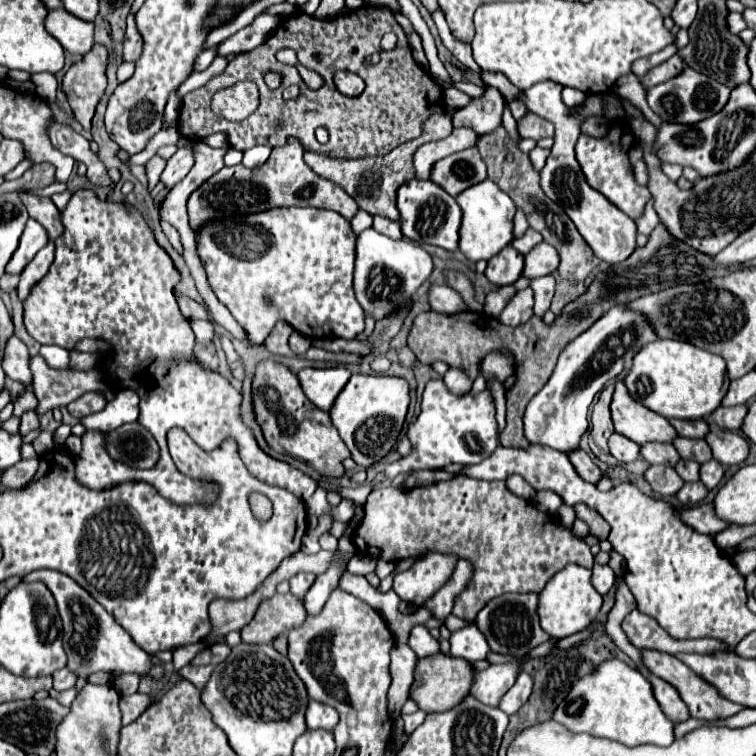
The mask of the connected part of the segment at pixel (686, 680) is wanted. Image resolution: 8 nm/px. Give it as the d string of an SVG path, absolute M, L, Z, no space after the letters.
M648 650L648 652L642 652L642 656L644 656L644 664L652 670L654 676L658 676L658 678L670 682L670 684L680 692L680 696L682 696L682 700L686 702L686 706L688 706L692 718L708 720L708 722L712 722L712 720L724 720L724 718L730 718L730 716L734 716L744 708L740 704L730 702L730 700L724 700L724 696L720 696L718 690L716 690L712 684L700 680L700 676L696 676L692 670L688 670L686 664L682 664L682 662L680 662L678 658L674 658L672 654Z

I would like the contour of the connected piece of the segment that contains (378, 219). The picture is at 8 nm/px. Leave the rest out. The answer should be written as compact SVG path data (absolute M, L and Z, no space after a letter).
M374 216L374 228L384 234L384 236L390 236L394 240L400 240L402 238L402 232L400 232L400 222L392 222L388 218L382 218L382 216Z

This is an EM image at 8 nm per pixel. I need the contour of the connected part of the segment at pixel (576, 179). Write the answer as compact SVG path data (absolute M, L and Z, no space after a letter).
M540 82L540 84L532 86L530 90L520 92L520 100L528 106L530 112L536 112L538 116L556 124L552 154L548 156L546 166L540 172L542 190L548 194L550 200L554 200L558 206L564 208L564 212L572 218L572 222L576 224L576 228L582 234L582 238L586 240L586 244L594 250L594 254L600 260L604 260L608 264L620 264L636 250L636 222L632 218L628 218L624 212L620 212L620 208L616 208L608 198L604 198L600 192L596 192L594 188L588 186L588 182L580 170L580 164L576 160L576 154L574 154L574 146L580 136L580 124L588 116L604 116L606 114L604 96L590 94L590 96L586 96L586 100L580 106L566 106L560 94L562 94L562 86L552 84L552 82Z

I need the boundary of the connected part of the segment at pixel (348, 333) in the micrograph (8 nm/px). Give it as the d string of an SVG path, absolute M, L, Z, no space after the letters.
M272 208L244 216L244 222L216 220L202 228L200 250L210 288L254 342L262 344L278 320L286 320L312 340L354 340L364 332L364 312L352 290L356 234L340 214L324 208Z

